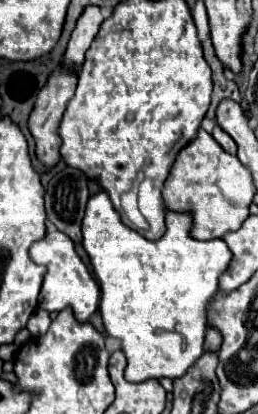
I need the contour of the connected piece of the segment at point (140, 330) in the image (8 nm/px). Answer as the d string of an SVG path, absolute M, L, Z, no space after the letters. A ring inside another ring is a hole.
M105 191L89 199L81 223L83 249L101 287L99 311L103 327L107 335L121 341L127 357L125 379L133 383L181 377L201 357L207 331L207 307L219 291L219 277L233 259L223 239L199 241L191 237L193 215L189 211L167 211L165 225L167 231L161 239L149 241L141 237L121 223ZM161 333L181 333L185 343L181 355L173 359L155 355L157 351L161 353ZM151 357L161 357L161 363L143 363Z

